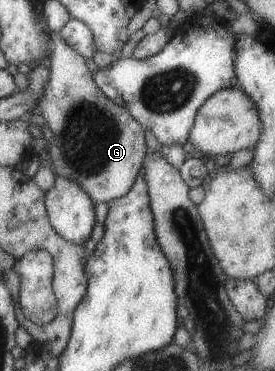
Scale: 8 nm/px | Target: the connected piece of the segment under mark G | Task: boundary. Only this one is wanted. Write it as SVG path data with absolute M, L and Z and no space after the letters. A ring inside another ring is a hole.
M50 31L49 34L52 42L50 79L37 104L37 112L45 118L46 126L55 134L53 138L50 138L51 140L47 141L53 172L77 181L95 204L122 197L133 186L146 160L149 151L145 143L146 128L140 125L126 108L115 104L101 92L85 63L84 56L71 48L71 45L61 38L59 32Z

